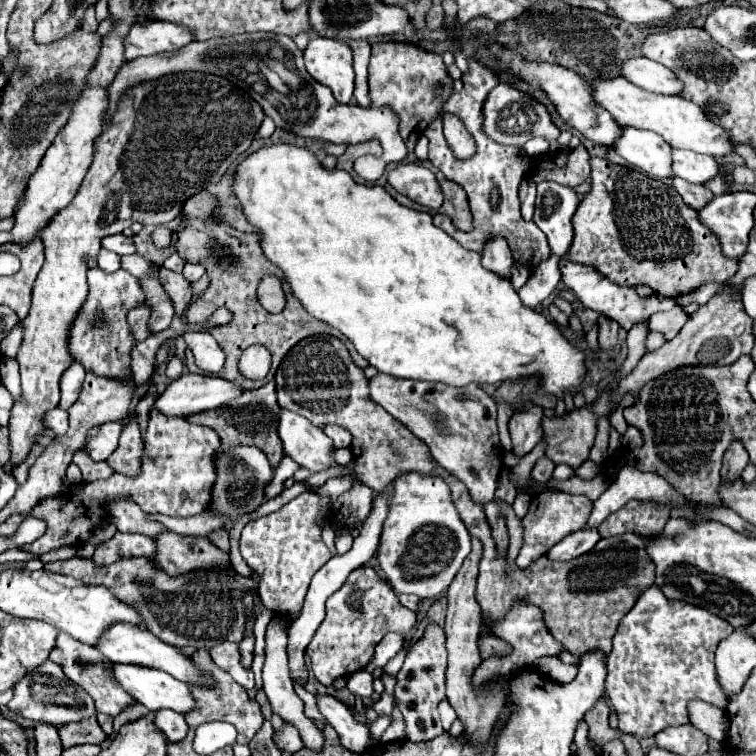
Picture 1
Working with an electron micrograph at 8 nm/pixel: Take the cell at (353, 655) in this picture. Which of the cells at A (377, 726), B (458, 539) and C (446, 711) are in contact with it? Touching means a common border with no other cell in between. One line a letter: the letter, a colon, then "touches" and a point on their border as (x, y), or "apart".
A: apart
B: touches (389, 585)
C: apart

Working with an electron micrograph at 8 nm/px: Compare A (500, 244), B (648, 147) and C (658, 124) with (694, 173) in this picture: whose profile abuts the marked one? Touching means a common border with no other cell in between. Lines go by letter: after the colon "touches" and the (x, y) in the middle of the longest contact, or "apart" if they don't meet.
A: apart
B: touches (670, 163)
C: touches (696, 151)

